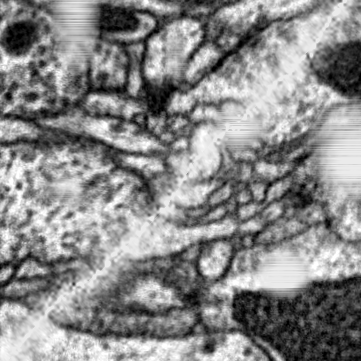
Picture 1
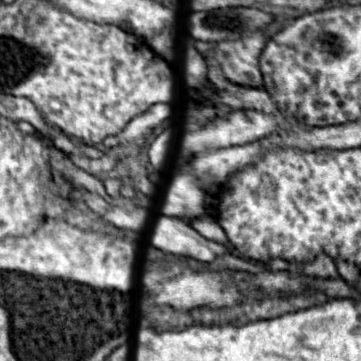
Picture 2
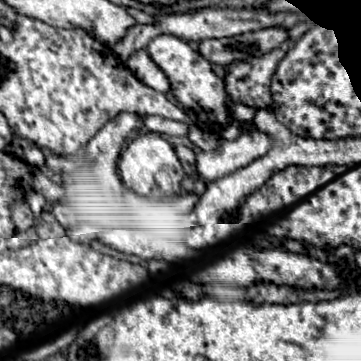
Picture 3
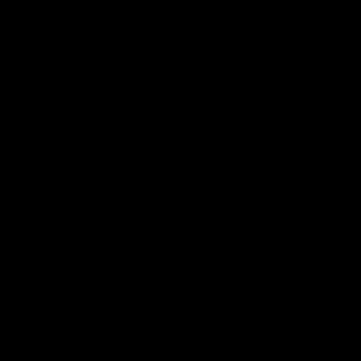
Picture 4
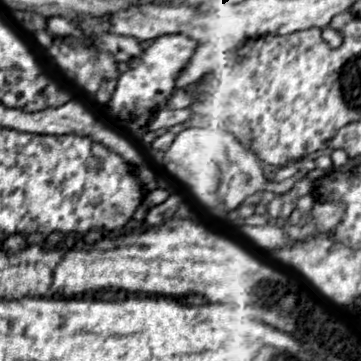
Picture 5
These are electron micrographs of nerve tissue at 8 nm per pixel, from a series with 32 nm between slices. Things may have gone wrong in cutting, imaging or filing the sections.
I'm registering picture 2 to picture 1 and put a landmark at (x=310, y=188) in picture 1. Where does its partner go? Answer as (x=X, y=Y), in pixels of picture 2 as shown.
(x=60, y=184)

